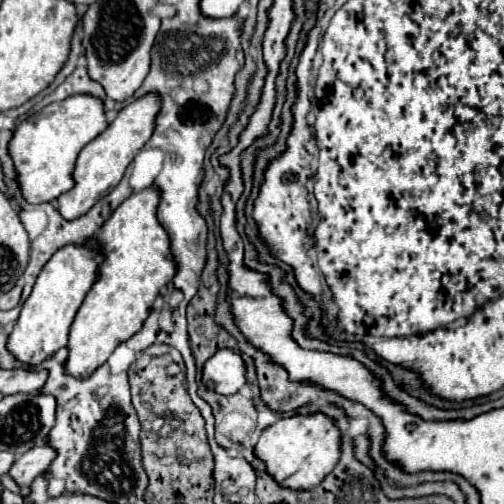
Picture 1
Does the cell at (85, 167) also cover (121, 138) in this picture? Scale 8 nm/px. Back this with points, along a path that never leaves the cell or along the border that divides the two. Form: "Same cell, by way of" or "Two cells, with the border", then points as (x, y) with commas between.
Same cell, by way of (107, 158)

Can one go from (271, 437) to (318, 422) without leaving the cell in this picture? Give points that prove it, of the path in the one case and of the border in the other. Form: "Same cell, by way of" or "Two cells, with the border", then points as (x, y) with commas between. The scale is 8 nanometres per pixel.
Same cell, by way of (308, 440)

